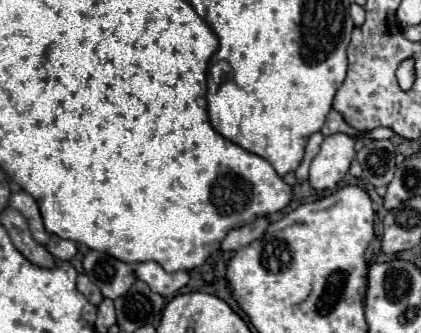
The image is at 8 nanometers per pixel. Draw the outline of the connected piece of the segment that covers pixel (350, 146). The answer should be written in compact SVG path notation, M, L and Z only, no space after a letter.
M346 133L328 135L322 141L320 153L312 159L310 165L310 185L318 191L334 189L350 169L350 163L356 157L356 141Z

